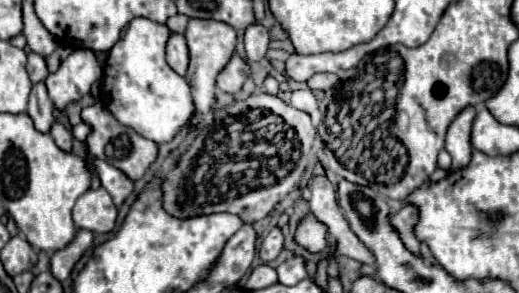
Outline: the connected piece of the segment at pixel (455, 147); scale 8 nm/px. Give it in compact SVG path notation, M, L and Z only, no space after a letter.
M466 108L464 112L460 112L454 122L448 128L446 134L446 150L452 156L452 168L464 168L470 162L472 156L472 146L470 146L470 130L472 130L472 122L474 122L476 110L474 108Z

